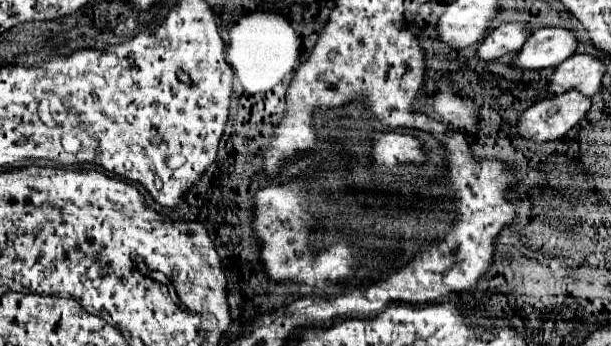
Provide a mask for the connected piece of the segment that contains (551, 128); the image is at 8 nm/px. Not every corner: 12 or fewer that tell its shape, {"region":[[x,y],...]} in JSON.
{"region":[[579,93],[537,101],[519,117],[517,133],[555,141],[587,115]]}

